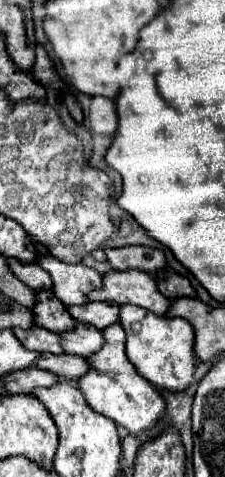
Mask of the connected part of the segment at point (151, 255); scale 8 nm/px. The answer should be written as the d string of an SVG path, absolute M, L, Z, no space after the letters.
M122 246L122 248L106 248L108 262L116 270L144 270L144 272L156 272L164 268L164 252L158 248L148 246Z

